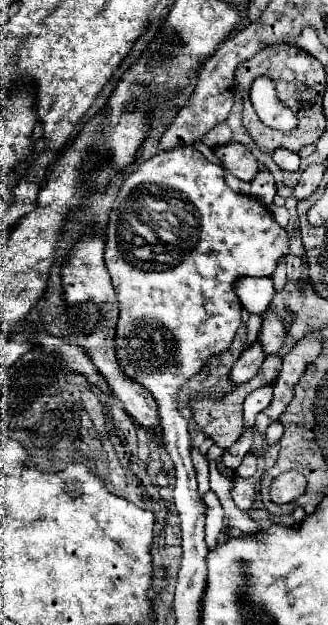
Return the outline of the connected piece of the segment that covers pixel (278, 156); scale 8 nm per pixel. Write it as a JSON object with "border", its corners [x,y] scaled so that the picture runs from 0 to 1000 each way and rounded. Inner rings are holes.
{"border":[[[851,235],[851,238],[838,238],[838,242],[832,242],[832,258],[838,258],[857,270],[899,274],[899,270],[912,267],[912,261],[918,261],[918,251],[912,251],[905,245],[881,242],[881,238]]]}

